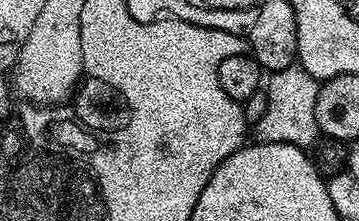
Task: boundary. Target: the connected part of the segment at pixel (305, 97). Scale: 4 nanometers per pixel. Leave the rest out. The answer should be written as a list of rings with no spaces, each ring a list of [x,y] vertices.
[[[295,63],[287,69],[271,72],[264,85],[268,108],[264,117],[252,127],[252,139],[255,143],[292,144],[306,149],[320,132],[316,125],[316,97],[320,83],[301,64]]]

